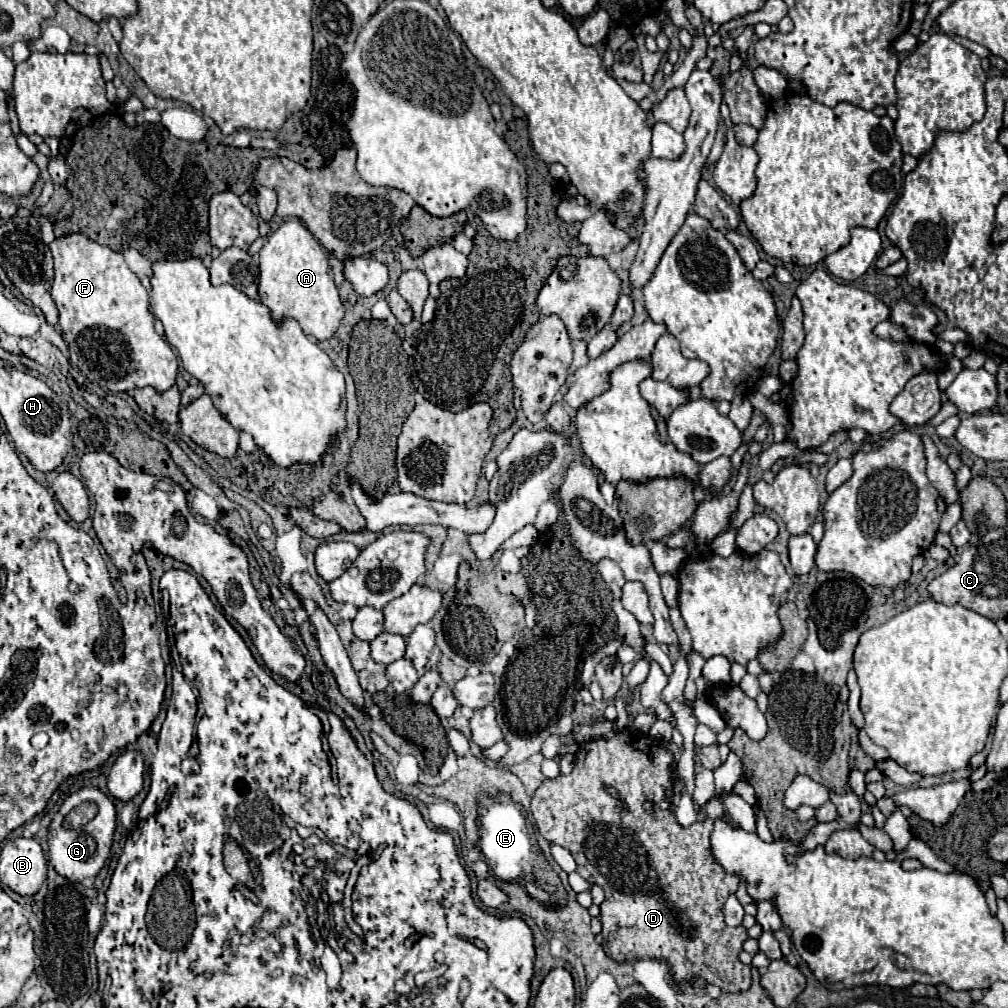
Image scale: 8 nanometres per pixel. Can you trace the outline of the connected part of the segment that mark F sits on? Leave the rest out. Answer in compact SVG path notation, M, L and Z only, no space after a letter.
M82 234L56 238L50 250L56 272L52 298L60 312L70 362L110 392L146 386L164 392L174 386L178 376L176 356L170 344L156 334L154 314L148 310L148 290L126 266L122 254Z

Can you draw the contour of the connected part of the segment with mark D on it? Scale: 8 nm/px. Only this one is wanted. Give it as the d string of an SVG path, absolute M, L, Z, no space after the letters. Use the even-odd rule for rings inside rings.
M618 732L614 738L598 738L598 740L590 740L586 744L580 746L580 750L576 752L576 764L574 764L574 770L568 774L568 776L558 776L556 780L544 780L536 794L532 796L532 804L530 804L530 810L532 810L532 816L536 820L536 826L538 826L538 832L548 840L548 842L554 842L554 844L560 844L564 848L570 850L570 854L574 856L578 868L576 872L586 878L588 882L592 884L598 884L606 898L604 902L600 904L600 922L602 922L602 936L604 936L604 952L616 960L616 962L632 962L632 960L648 960L648 958L654 958L654 960L664 960L670 968L670 974L674 978L674 982L682 984L692 984L692 978L698 976L702 982L706 984L716 984L722 992L742 992L742 990L748 990L750 988L750 966L744 966L740 960L738 960L738 954L740 954L740 948L742 948L742 942L748 938L746 934L746 928L744 926L738 926L738 928L728 928L726 922L724 922L724 914L722 914L722 906L726 902L726 898L730 894L736 892L738 884L740 884L740 878L736 878L734 874L724 874L724 870L720 870L720 866L716 866L714 858L712 858L712 852L710 852L710 832L712 832L712 822L716 818L720 818L720 814L726 814L724 812L724 804L718 800L718 798L712 798L708 804L706 804L706 814L708 818L704 822L694 822L690 828L682 828L678 822L676 822L676 816L672 814L672 808L670 810L660 810L658 808L658 818L652 818L650 812L644 810L644 802L646 800L652 800L654 804L658 804L658 800L664 798L664 788L668 788L672 782L670 782L670 766L674 764L672 760L672 754L666 750L666 744L664 742L658 742L658 740L652 740L650 736L644 736L640 732ZM604 784L610 784L610 786L616 786L620 798L624 800L626 804L626 812L620 812L618 806L616 806L616 798L612 798L602 786Z

